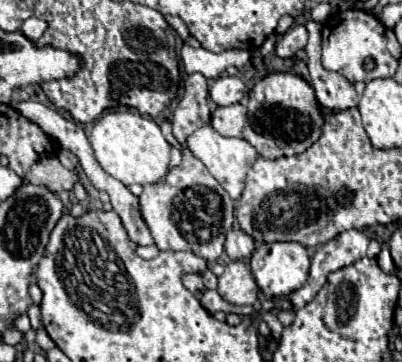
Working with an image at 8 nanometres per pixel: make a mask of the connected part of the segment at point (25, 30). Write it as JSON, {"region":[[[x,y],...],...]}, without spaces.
{"region":[[[31,17],[31,19],[27,19],[27,21],[21,25],[21,33],[23,33],[23,35],[27,35],[27,39],[37,41],[37,39],[43,35],[45,27],[47,27],[47,25],[45,25],[41,19]]]}

